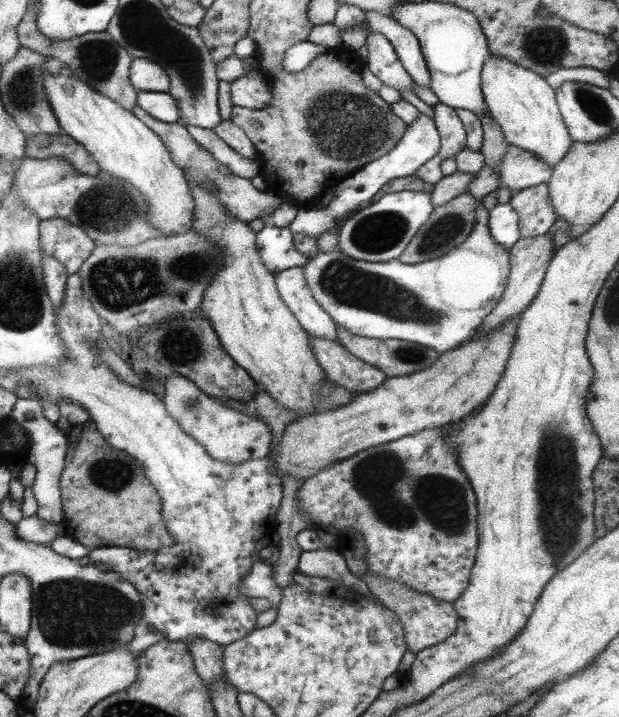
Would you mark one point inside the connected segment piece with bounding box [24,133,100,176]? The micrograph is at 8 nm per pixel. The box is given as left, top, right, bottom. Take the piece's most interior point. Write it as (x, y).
(41, 146)

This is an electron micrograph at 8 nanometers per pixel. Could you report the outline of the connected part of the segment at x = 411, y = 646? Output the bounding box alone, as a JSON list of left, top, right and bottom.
[361,576,458,654]

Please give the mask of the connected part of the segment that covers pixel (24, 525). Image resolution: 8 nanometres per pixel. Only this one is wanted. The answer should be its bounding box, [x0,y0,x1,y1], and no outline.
[14,515,64,545]

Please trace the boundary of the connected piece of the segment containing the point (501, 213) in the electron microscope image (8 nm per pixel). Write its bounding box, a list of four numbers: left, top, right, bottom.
[487,204,520,249]

